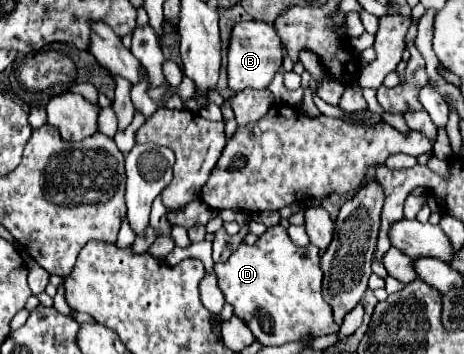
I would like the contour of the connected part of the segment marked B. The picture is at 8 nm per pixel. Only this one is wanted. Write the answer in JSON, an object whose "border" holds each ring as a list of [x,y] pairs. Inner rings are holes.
{"border":[[[242,21],[234,27],[228,47],[228,87],[238,93],[242,89],[266,89],[280,71],[284,59],[284,43],[276,29],[264,21]]]}

